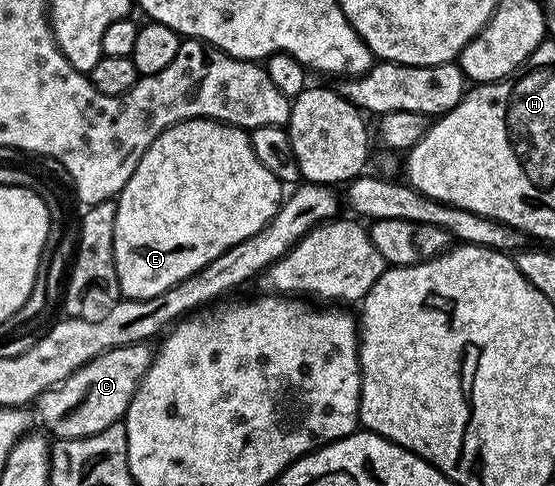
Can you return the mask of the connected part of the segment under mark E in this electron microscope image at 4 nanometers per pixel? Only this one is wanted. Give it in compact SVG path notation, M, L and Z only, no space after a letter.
M190 118L168 126L165 132L161 132L161 136L157 136L157 140L153 140L153 144L149 144L149 148L145 148L145 156L141 156L137 168L133 168L133 176L129 176L125 188L119 193L115 202L113 256L115 257L115 271L119 281L120 295L124 299L148 298L165 292L165 288L173 288L173 284L177 284L181 280L193 276L193 272L205 268L207 262L217 260L217 256L221 256L221 252L233 248L233 244L241 244L241 240L245 240L249 236L253 236L253 232L265 228L265 224L269 224L269 220L279 211L284 197L284 183L279 182L277 176L273 176L273 172L269 172L269 168L265 168L265 164L261 164L261 160L257 160L257 152L253 152L250 133L240 126L230 126L227 122L218 122L212 118Z

